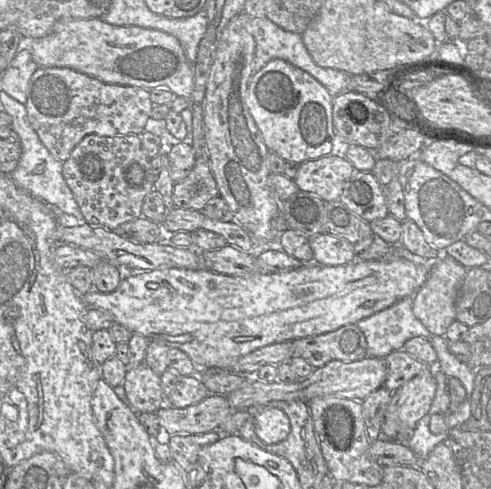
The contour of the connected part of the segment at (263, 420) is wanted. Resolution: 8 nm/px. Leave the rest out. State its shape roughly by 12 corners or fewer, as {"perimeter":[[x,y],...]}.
{"perimeter":[[269,408],[254,416],[262,442],[276,444],[289,435],[283,410]]}

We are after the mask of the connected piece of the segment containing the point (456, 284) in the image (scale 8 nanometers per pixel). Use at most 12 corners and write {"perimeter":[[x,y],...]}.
{"perimeter":[[445,255],[413,296],[415,317],[434,336],[456,320],[467,269]]}

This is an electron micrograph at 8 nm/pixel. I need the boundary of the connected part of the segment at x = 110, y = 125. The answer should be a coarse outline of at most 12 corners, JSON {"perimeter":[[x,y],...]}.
{"perimeter":[[38,67],[24,105],[61,162],[89,134],[140,135],[147,89]]}

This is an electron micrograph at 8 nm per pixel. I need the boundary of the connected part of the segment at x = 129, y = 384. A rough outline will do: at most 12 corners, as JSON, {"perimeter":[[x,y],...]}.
{"perimeter":[[144,362],[123,385],[137,413],[165,405],[161,376]]}

